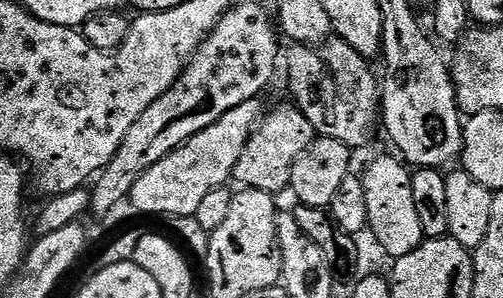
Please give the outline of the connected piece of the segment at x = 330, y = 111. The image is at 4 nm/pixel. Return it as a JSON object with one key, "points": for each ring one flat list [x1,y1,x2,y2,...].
{"points":[[337,39,313,47,297,43,289,47,284,69,286,65,291,98,312,123,315,134,340,139,352,151,364,148,380,129,380,81,370,70,371,62]]}

